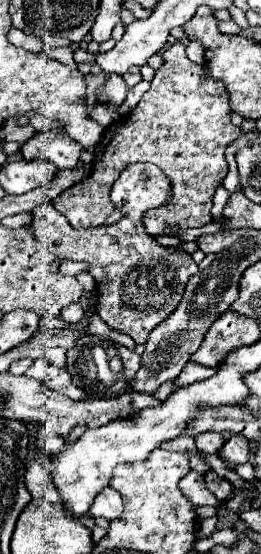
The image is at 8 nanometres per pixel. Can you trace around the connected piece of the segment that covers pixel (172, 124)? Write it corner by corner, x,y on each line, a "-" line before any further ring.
177,42
169,50
163,52
165,64
155,72
155,78
151,82
151,88
143,94
135,110
131,110
129,116
121,118
119,122
111,124
105,128
103,134
103,146
99,142
91,176
85,182
79,182
71,188
67,188
63,194
59,194
53,200
53,206
69,220
71,226
75,228
93,228
101,226
105,218
115,210
109,192
111,184
119,178
119,174
135,162
151,162
159,166
169,182
171,182
171,198
165,206
159,206
157,210
149,210
145,214
147,222
147,232
153,234
163,234
163,228
177,224
181,230
183,228
197,228
203,224
211,222
211,206
213,206
213,194
221,180
227,174
227,160
225,160
225,148
241,136
241,130
231,124
231,108
229,108
229,92
221,80
215,80
211,76
203,74
203,66
191,62
185,54
185,44

